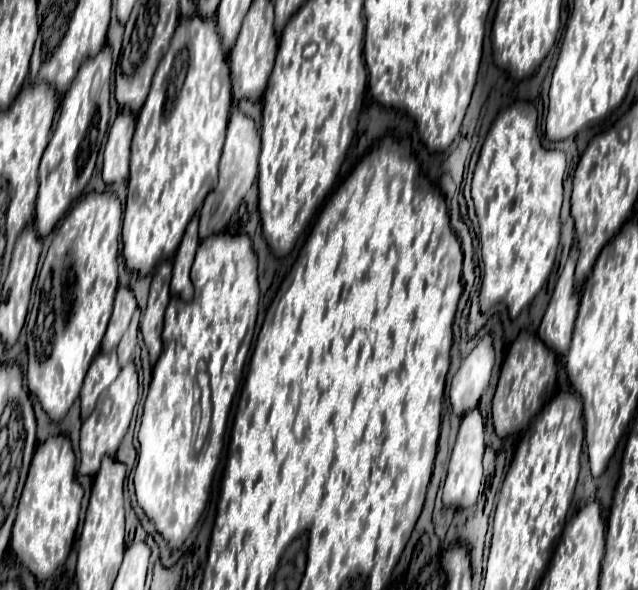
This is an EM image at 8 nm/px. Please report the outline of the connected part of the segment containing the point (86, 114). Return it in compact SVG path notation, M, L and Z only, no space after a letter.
M105 44L101 52L81 64L73 84L61 100L61 114L39 166L39 196L35 204L35 228L39 236L49 234L65 216L73 200L87 186L95 168L97 152L107 134L109 122L109 80L111 80L111 48Z

